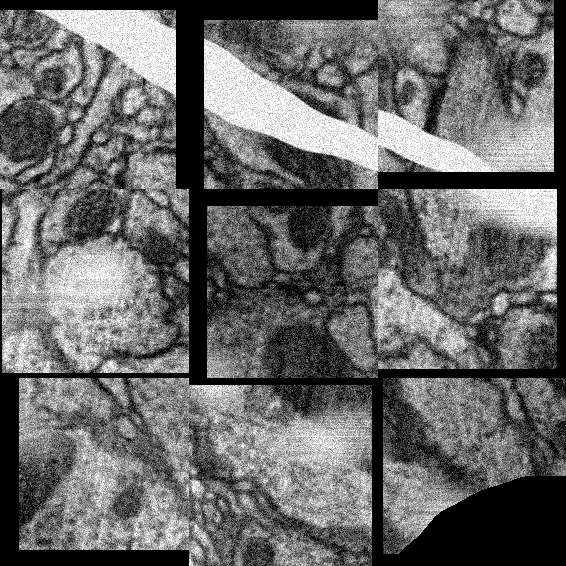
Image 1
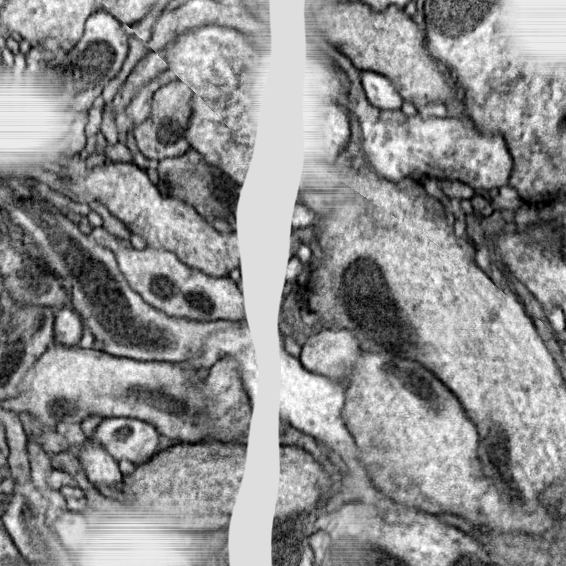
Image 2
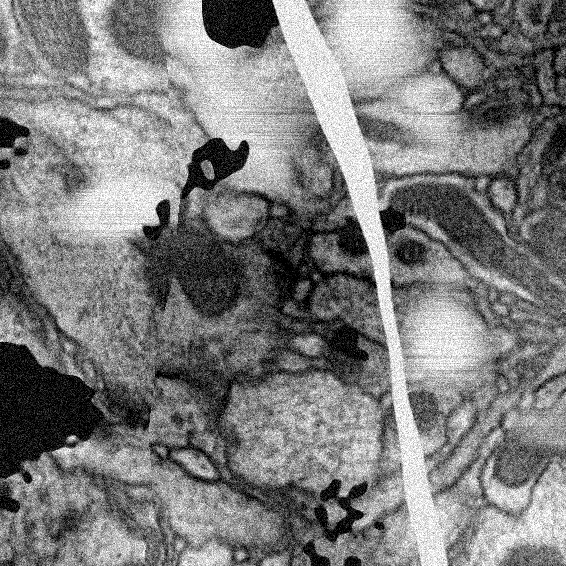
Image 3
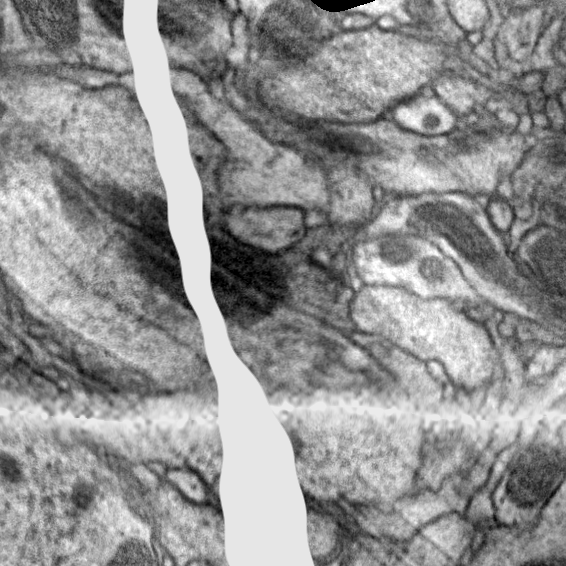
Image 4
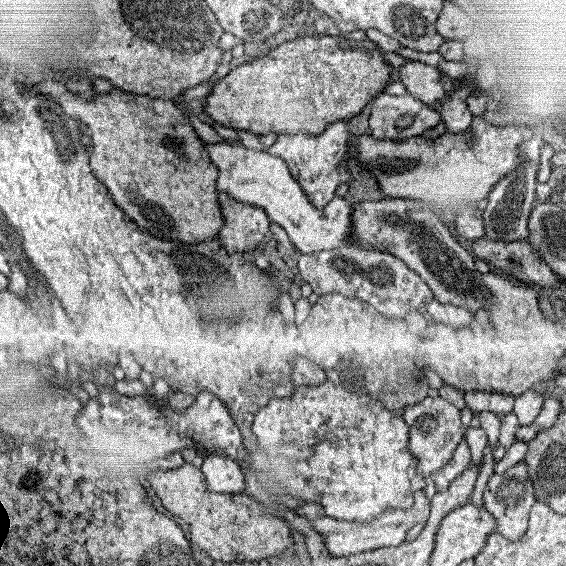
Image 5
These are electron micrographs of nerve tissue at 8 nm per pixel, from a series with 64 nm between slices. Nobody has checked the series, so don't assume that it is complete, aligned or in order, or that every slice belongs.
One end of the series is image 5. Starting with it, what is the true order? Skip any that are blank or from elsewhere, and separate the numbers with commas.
5, 2, 3, 4, 1

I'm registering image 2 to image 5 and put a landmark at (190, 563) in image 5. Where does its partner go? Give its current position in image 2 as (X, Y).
(429, 10)

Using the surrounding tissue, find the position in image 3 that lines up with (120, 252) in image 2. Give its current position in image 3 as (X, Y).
(461, 278)

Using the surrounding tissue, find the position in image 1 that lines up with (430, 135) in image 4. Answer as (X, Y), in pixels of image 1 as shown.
(394, 97)

